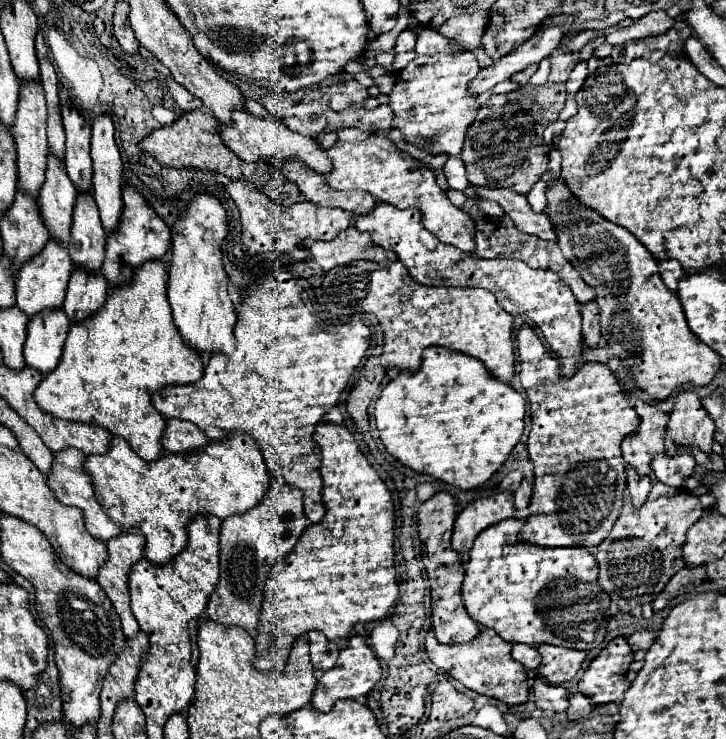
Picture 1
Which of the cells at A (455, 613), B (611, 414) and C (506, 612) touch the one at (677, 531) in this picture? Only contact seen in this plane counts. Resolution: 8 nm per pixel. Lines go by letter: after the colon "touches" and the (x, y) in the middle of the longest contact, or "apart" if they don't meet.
A: apart
B: touches (621, 507)
C: touches (597, 577)

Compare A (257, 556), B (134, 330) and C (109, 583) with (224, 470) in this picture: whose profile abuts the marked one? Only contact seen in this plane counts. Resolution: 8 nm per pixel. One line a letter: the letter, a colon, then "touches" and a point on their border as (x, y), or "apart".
A: touches (251, 507)
B: touches (134, 451)
C: touches (142, 535)

